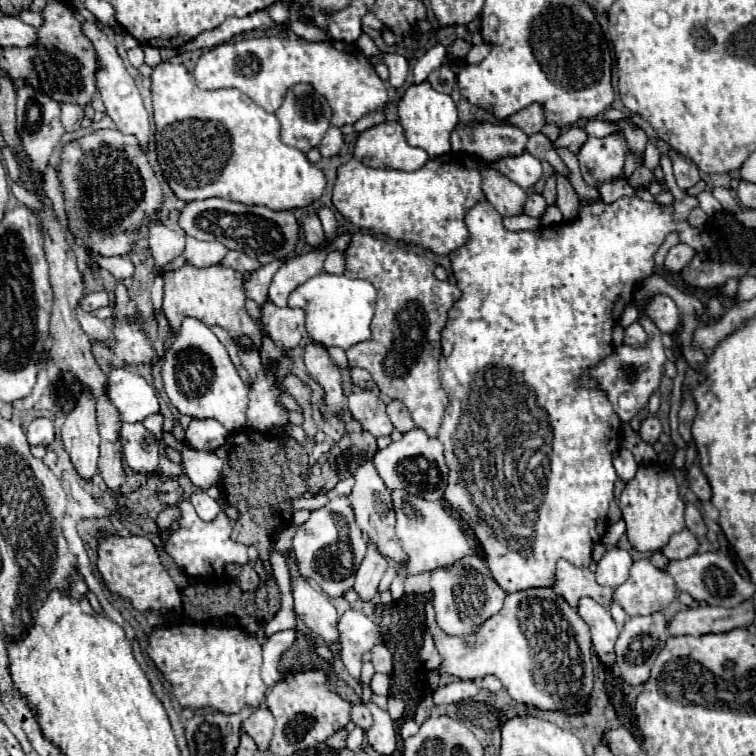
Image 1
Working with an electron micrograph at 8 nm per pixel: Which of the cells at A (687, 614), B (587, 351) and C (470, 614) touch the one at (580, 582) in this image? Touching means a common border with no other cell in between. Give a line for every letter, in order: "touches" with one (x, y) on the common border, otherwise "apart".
A: apart
B: touches (567, 561)
C: apart

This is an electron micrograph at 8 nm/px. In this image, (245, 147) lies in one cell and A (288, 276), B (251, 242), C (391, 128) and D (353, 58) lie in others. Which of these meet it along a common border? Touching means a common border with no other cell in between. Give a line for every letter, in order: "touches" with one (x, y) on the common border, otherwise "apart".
A: apart
B: touches (241, 203)
C: apart
D: touches (231, 88)

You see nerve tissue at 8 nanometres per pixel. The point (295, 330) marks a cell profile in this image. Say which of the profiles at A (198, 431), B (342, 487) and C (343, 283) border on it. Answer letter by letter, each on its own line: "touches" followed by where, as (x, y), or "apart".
A: apart
B: apart
C: touches (304, 319)

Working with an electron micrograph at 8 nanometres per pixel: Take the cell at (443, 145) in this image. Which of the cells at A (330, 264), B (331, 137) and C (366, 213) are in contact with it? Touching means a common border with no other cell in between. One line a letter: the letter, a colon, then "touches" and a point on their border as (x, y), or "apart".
A: apart
B: apart
C: touches (440, 155)

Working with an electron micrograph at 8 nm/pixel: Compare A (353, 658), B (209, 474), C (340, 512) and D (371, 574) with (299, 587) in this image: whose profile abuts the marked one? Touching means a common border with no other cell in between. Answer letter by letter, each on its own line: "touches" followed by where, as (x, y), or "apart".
A: touches (338, 636)
B: apart
C: touches (298, 568)
D: apart

